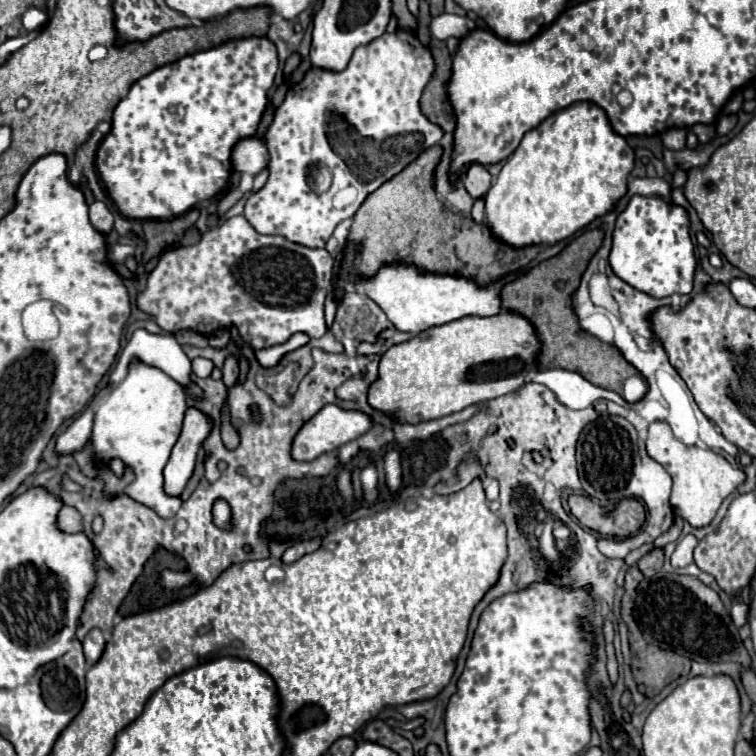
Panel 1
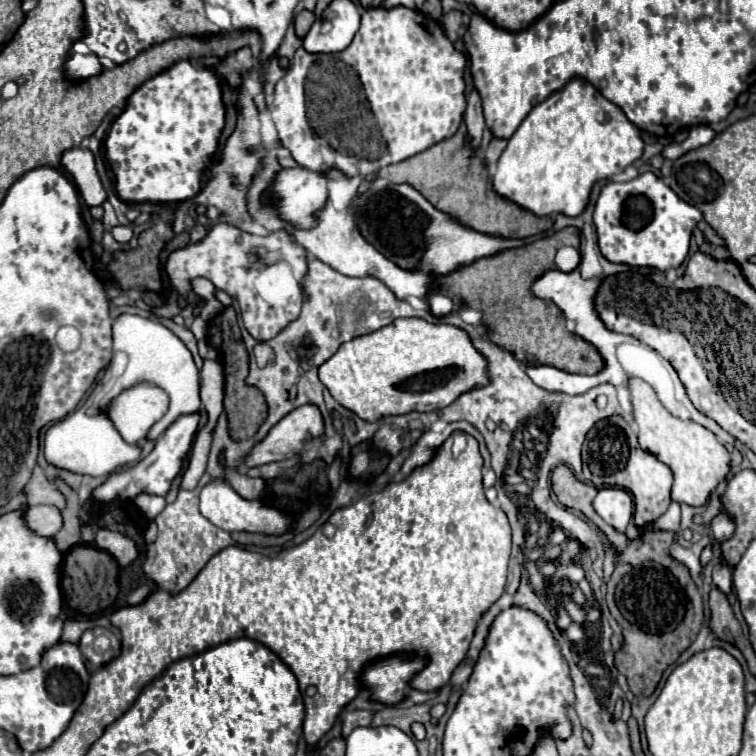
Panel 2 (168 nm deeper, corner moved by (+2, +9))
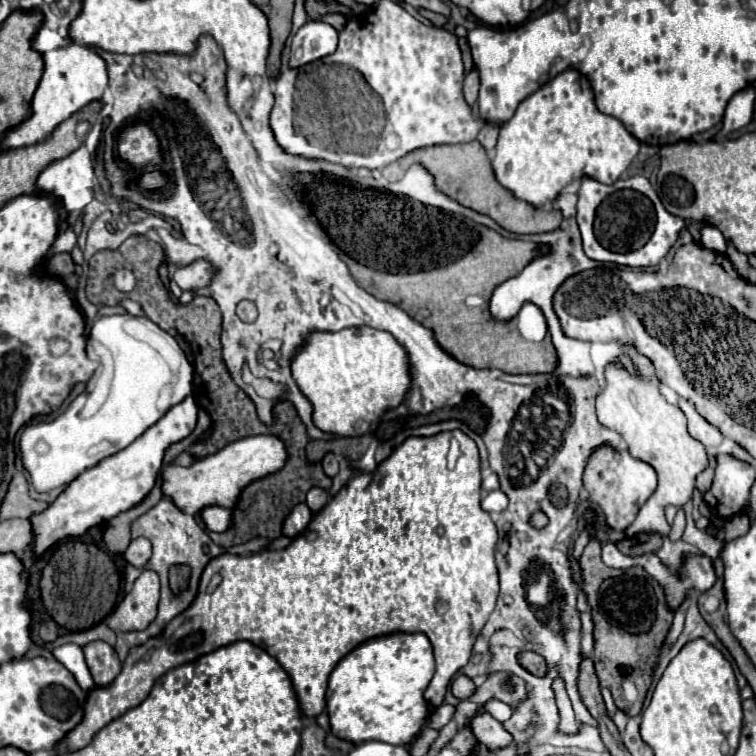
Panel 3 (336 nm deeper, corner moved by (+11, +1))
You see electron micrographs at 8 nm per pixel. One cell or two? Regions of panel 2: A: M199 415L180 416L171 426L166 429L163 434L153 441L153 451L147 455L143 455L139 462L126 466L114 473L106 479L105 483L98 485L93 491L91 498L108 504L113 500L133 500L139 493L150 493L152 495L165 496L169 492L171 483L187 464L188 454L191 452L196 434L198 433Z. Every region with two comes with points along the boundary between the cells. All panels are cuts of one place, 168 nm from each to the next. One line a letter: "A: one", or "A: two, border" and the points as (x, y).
A: one

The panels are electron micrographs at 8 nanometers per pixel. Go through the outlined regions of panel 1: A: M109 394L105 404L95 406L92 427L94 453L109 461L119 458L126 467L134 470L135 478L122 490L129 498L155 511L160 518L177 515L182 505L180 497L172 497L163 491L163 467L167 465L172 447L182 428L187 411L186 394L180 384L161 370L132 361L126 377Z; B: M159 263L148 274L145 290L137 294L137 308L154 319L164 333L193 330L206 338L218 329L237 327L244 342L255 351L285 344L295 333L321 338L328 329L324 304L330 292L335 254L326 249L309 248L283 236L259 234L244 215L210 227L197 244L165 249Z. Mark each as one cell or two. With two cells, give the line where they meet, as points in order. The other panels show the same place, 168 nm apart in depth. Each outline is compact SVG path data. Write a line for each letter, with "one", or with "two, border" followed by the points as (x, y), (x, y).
A: one
B: one

